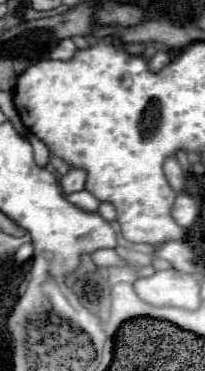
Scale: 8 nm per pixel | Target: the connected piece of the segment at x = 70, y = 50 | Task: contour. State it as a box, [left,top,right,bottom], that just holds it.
[52,39,76,61]

